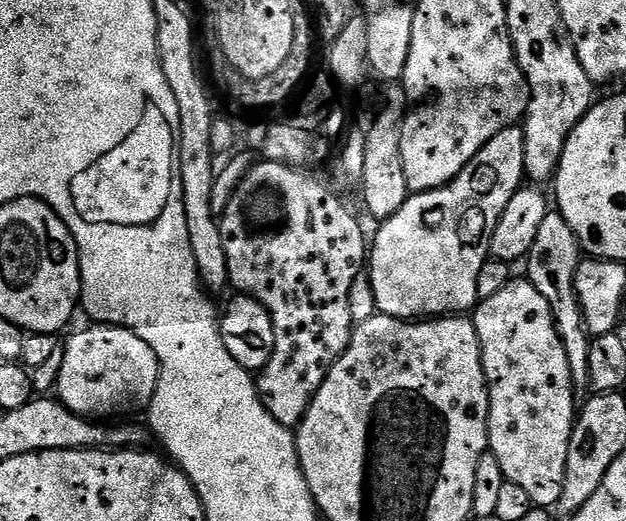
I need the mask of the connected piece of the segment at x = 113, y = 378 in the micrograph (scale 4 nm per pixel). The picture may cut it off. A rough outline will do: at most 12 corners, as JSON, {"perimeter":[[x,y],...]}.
{"perimeter":[[94,323],[64,345],[55,389],[80,416],[148,409],[155,350]]}

